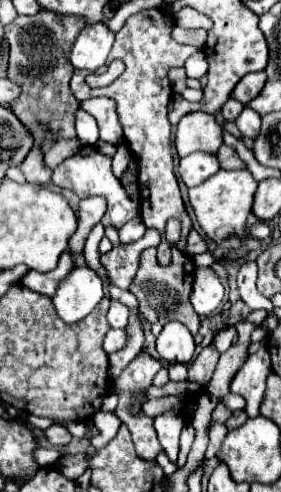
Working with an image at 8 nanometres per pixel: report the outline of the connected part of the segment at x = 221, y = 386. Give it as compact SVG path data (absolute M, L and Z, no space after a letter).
M236 323L236 329L237 343L220 354L216 371L214 371L212 379L208 381L208 387L206 387L206 391L216 395L218 399L228 395L230 381L234 379L238 369L246 363L246 359L248 359L246 353L248 353L248 345L250 345L250 333L256 329L256 325L252 325L252 323Z

